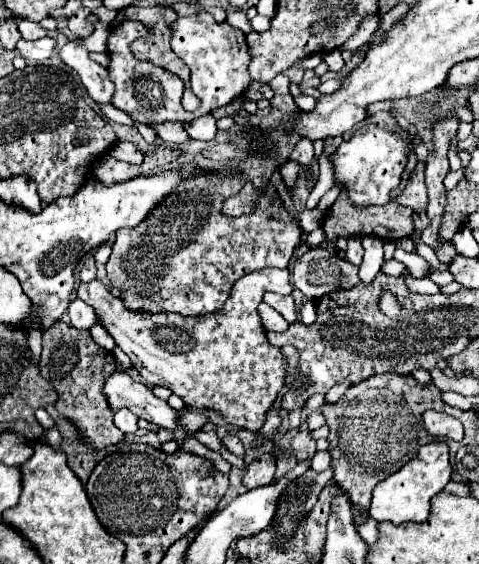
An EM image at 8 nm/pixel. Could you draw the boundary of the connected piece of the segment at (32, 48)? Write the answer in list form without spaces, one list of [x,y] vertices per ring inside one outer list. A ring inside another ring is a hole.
[[[49,36],[39,38],[39,40],[35,40],[35,42],[29,42],[29,40],[23,40],[23,38],[21,38],[21,40],[17,42],[17,50],[19,50],[19,54],[21,54],[25,60],[29,60],[29,62],[33,62],[33,60],[45,60],[45,58],[49,58],[51,52],[55,50],[55,40],[49,38]]]

